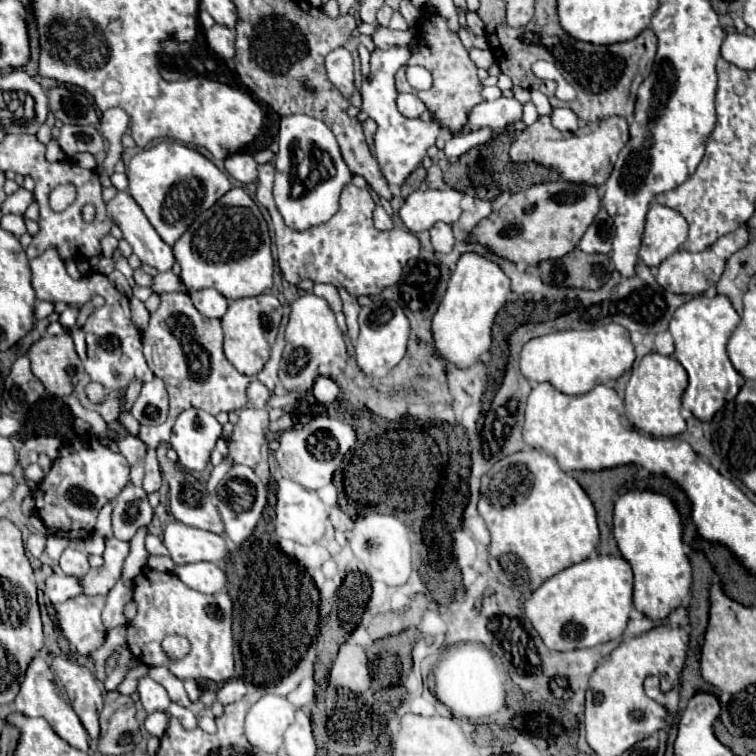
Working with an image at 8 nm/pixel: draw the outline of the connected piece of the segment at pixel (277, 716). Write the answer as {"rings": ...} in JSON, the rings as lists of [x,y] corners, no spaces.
{"rings":[[[265,694],[249,710],[245,720],[245,734],[255,748],[275,754],[283,744],[283,734],[293,716],[295,708],[285,696]]]}

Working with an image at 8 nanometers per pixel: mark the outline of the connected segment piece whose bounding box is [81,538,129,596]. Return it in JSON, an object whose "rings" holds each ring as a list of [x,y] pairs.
{"rings":[[[109,538],[107,546],[111,546],[111,548],[105,548],[105,552],[103,552],[105,564],[99,568],[91,568],[81,580],[83,592],[89,596],[93,596],[93,594],[105,596],[115,586],[115,582],[121,578],[123,562],[129,556],[129,542]]]}

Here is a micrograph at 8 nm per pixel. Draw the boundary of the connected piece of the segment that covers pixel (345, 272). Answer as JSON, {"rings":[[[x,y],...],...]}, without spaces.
{"rings":[[[273,164],[259,166],[257,200],[263,206],[267,206],[269,216],[273,220],[275,244],[279,250],[277,262],[287,282],[297,284],[303,278],[309,278],[313,282],[329,282],[333,286],[343,286],[353,296],[375,296],[381,294],[383,288],[397,284],[397,280],[402,276],[405,262],[419,255],[420,242],[415,234],[403,230],[377,230],[373,226],[375,202],[369,190],[355,188],[353,184],[343,186],[339,210],[331,220],[319,226],[311,226],[303,232],[291,230],[289,226],[285,226],[283,216],[275,206],[271,194],[273,176],[275,176]]]}

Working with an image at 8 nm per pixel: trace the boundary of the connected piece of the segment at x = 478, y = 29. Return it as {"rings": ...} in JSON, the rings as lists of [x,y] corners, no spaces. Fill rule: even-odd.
{"rings":[[[467,12],[467,30],[475,36],[483,36],[485,34],[485,24],[481,22],[481,18],[475,12]]]}

